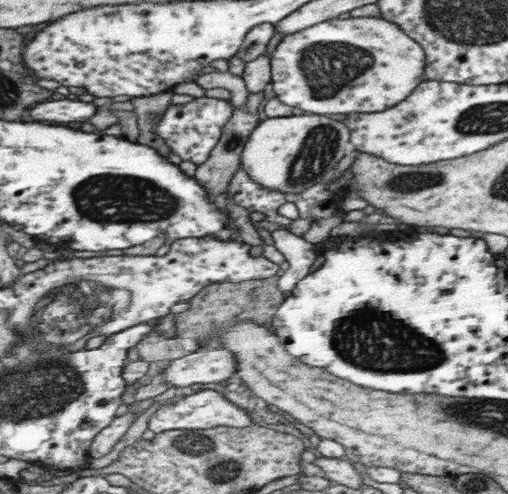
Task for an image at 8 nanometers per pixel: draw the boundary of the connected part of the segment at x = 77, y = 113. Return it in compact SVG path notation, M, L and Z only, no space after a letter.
M53 100L53 102L37 104L31 110L31 116L33 120L39 122L65 124L65 122L85 122L91 116L95 116L95 112L97 112L95 104L87 104L79 100Z

